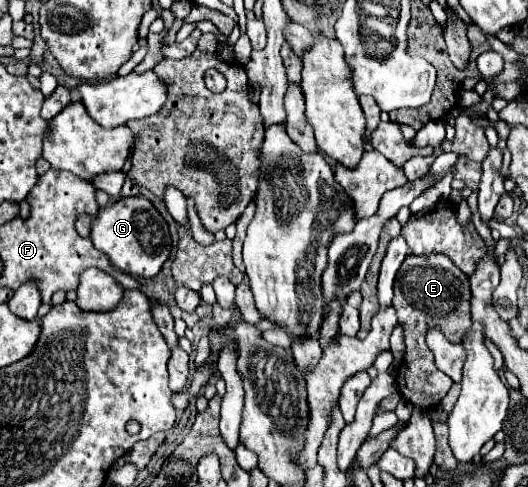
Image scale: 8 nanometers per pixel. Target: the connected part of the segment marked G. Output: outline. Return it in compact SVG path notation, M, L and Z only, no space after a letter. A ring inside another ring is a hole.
M143 196L121 198L101 208L91 228L91 240L97 250L109 256L113 266L137 278L157 276L171 252L171 238L167 232L167 224L163 216L155 210L155 206Z

